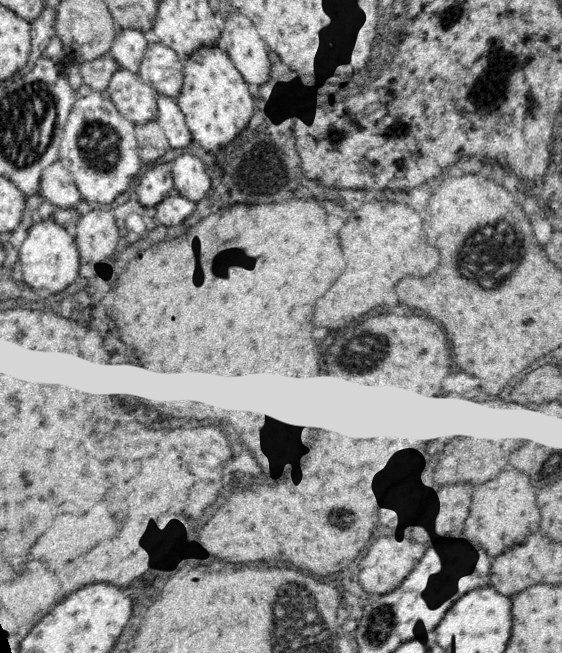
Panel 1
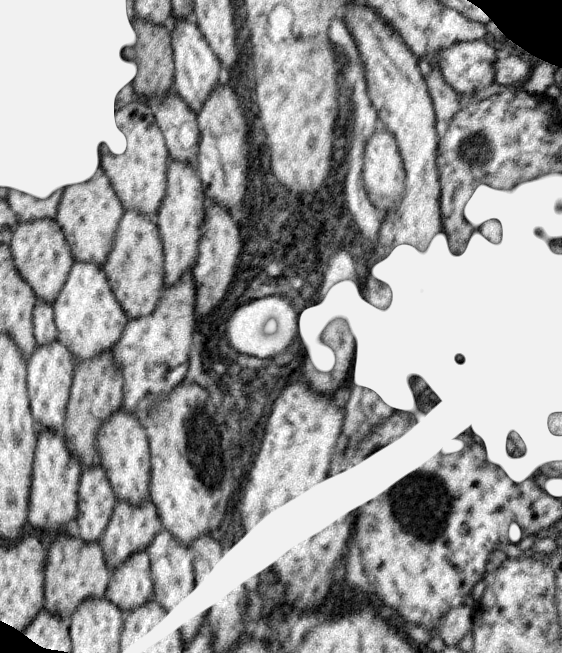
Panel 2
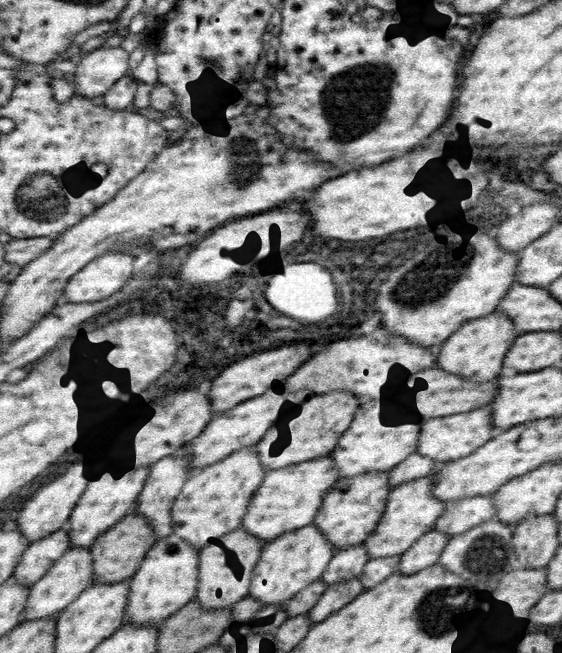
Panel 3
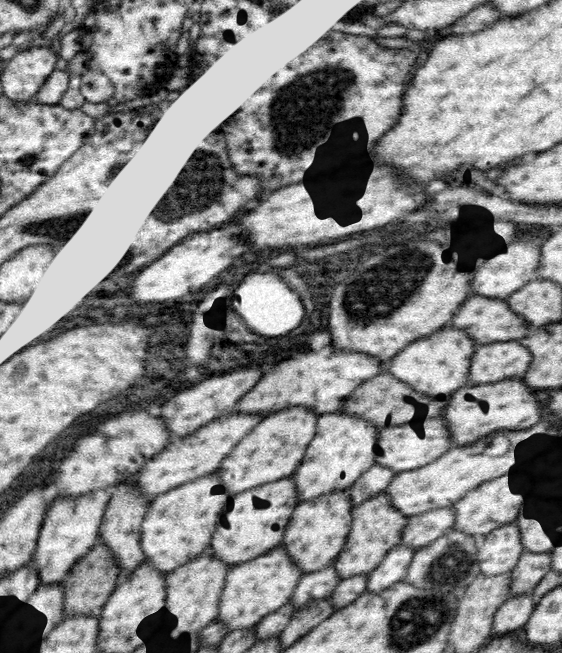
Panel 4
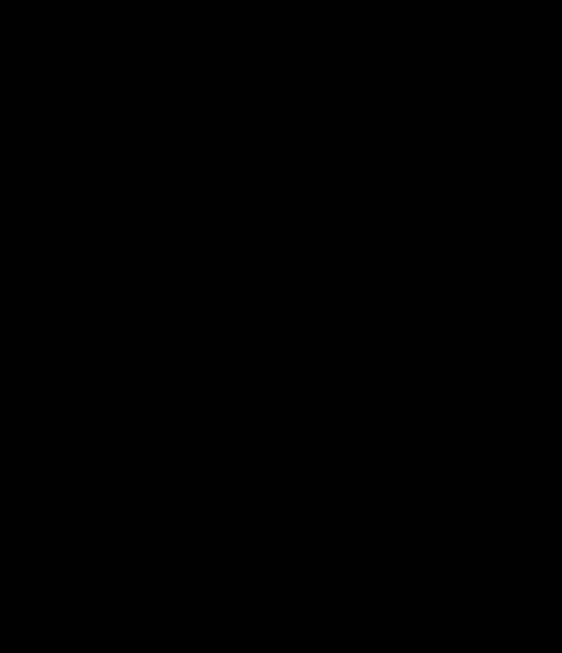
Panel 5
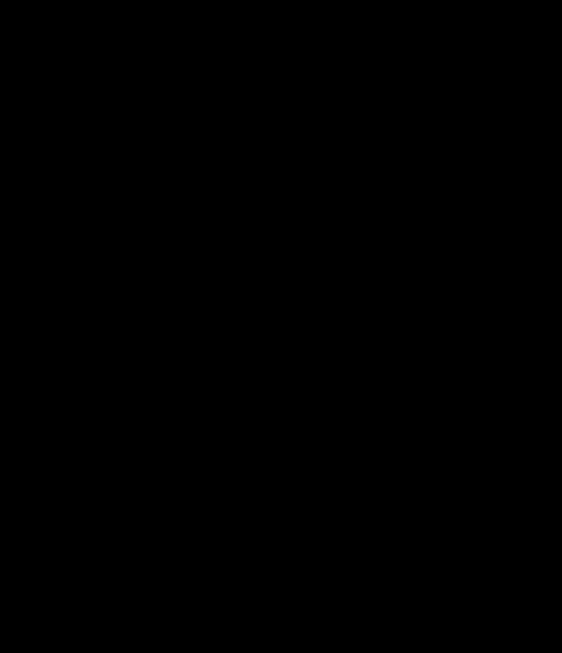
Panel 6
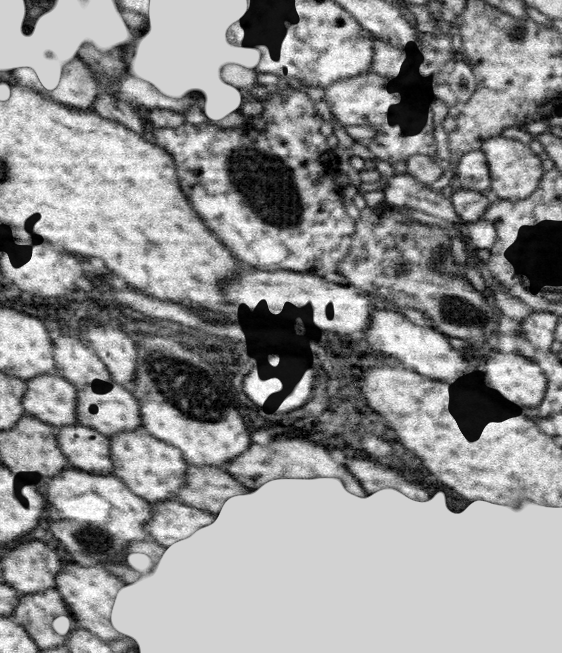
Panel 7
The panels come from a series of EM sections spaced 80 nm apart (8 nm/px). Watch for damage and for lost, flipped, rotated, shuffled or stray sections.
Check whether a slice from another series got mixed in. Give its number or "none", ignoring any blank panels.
1

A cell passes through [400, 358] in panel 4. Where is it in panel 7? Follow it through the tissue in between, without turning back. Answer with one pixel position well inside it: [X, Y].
[155, 470]

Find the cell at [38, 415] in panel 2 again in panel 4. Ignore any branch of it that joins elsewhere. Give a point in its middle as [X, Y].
[404, 448]

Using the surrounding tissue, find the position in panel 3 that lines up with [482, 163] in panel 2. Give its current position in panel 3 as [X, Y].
[48, 187]

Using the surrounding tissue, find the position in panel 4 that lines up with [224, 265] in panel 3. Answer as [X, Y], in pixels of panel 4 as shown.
[186, 281]

